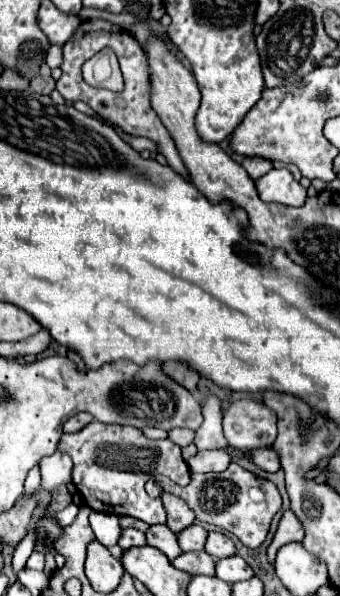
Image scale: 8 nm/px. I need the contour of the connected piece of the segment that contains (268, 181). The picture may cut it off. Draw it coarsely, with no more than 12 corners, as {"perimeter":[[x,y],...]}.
{"perimeter":[[284,169],[256,181],[262,201],[302,207],[306,189]]}

